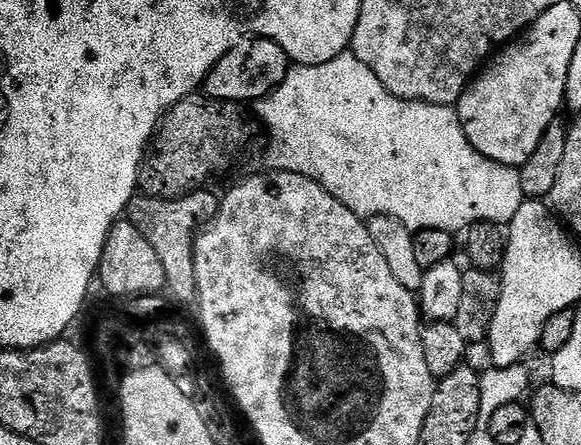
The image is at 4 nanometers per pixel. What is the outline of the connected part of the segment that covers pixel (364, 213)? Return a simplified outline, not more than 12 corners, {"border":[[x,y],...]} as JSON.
{"border":[[348,50],[258,101],[267,168],[413,233],[510,225],[516,169]]}

